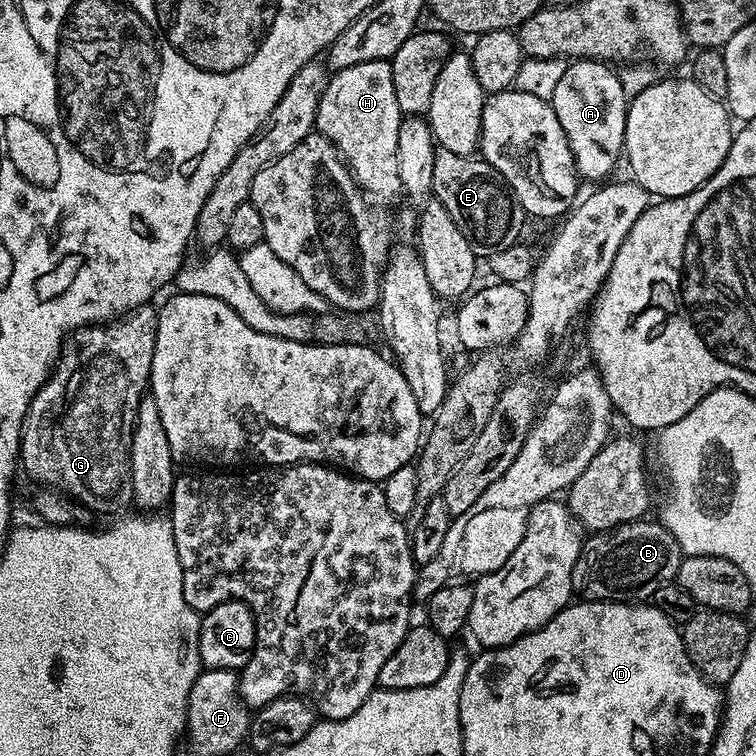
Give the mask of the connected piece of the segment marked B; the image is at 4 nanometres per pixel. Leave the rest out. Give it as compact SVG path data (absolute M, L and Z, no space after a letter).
M648 519L631 520L608 532L589 535L581 543L578 562L574 562L572 571L572 591L580 600L644 602L658 586L675 581L682 559L678 542L674 542L663 524Z

